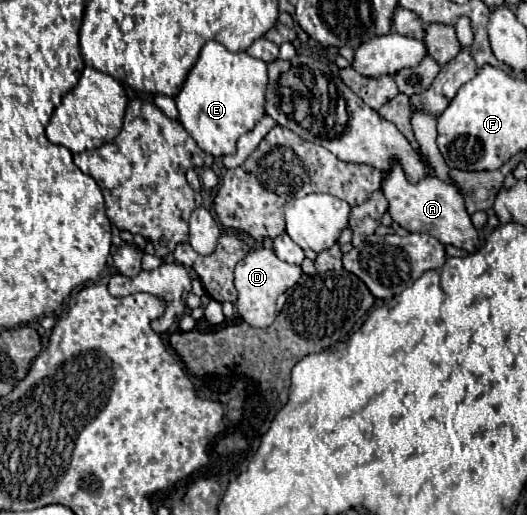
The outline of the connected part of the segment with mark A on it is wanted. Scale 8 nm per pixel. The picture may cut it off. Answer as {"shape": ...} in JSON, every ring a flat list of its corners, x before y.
{"shape":[[395,166,385,182,383,182,383,194,389,202,389,214,391,218,403,226,409,232,427,232,435,236,443,244,453,244,457,248,463,248,467,252,477,252,481,248,479,234,475,226,471,224,471,218,465,210,465,202,461,192,447,182,441,182,435,176,427,176,419,184,411,184,405,178,405,172,401,166]]}

